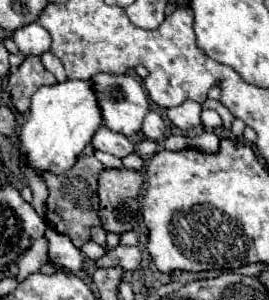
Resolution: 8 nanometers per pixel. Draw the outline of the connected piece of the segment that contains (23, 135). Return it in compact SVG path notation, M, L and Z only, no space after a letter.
M66 80L62 84L38 88L32 96L30 118L18 130L18 156L36 172L62 174L72 168L78 154L90 144L100 126L102 116L90 80Z

